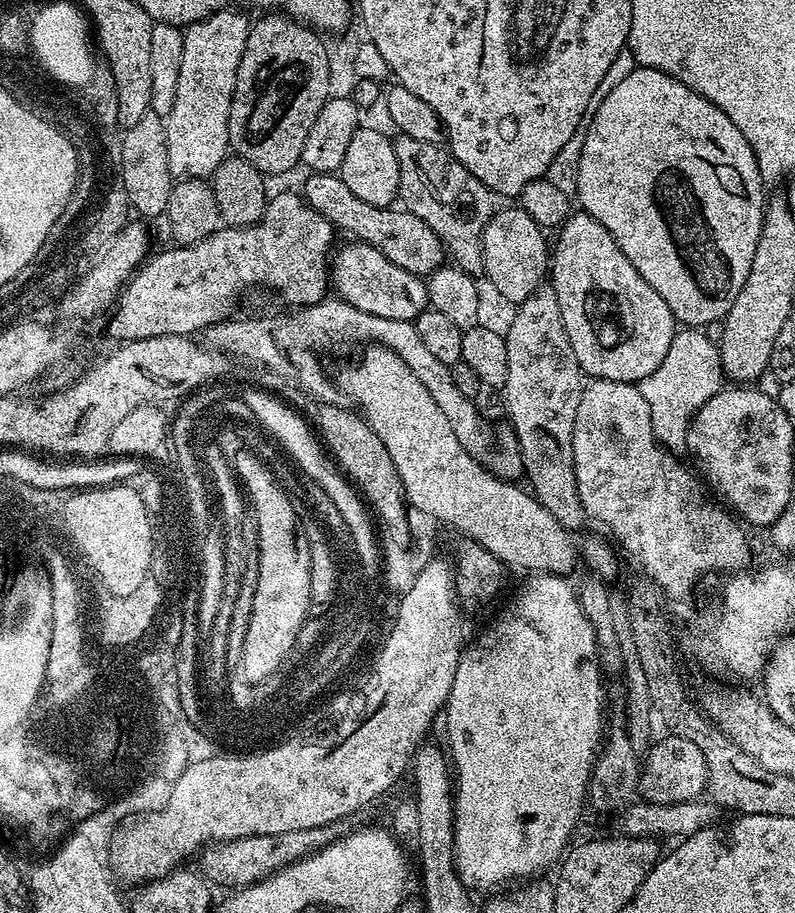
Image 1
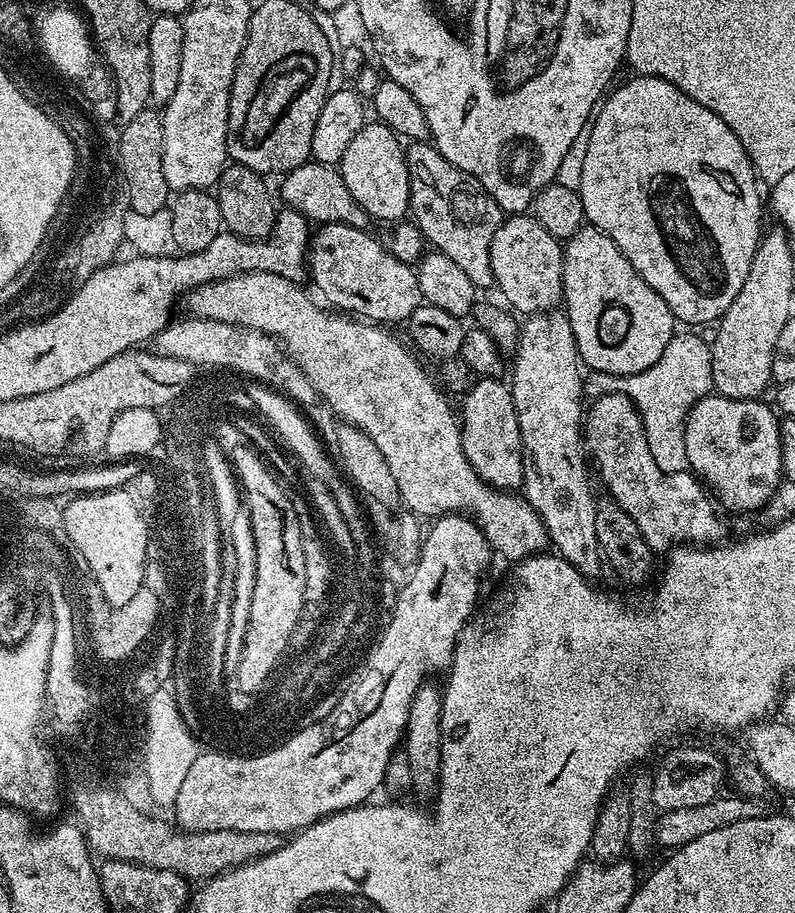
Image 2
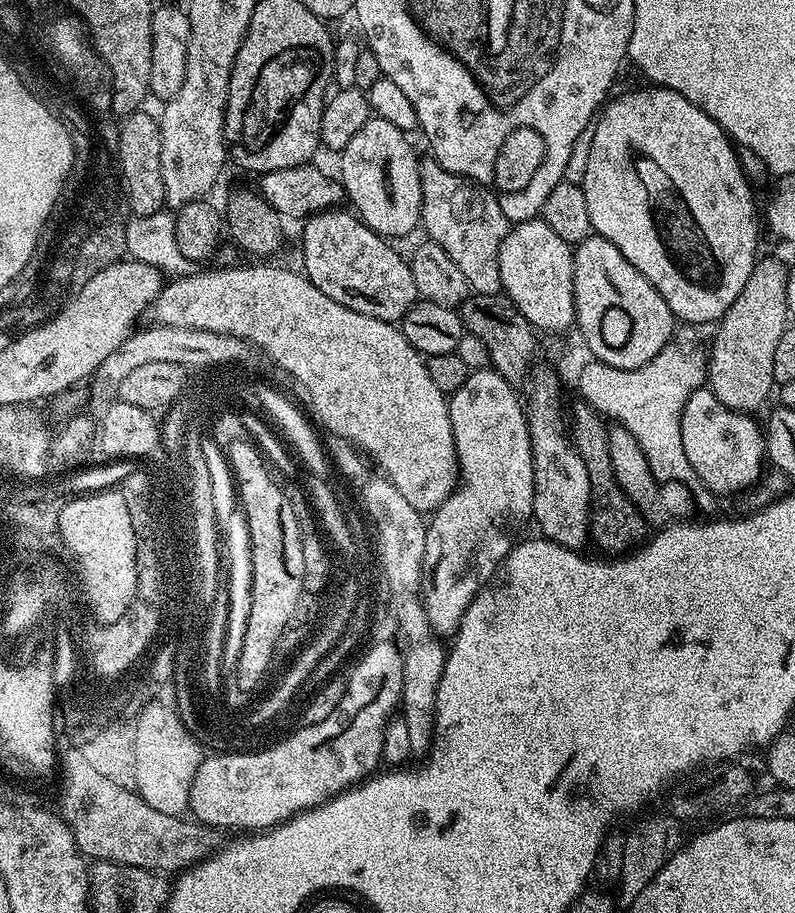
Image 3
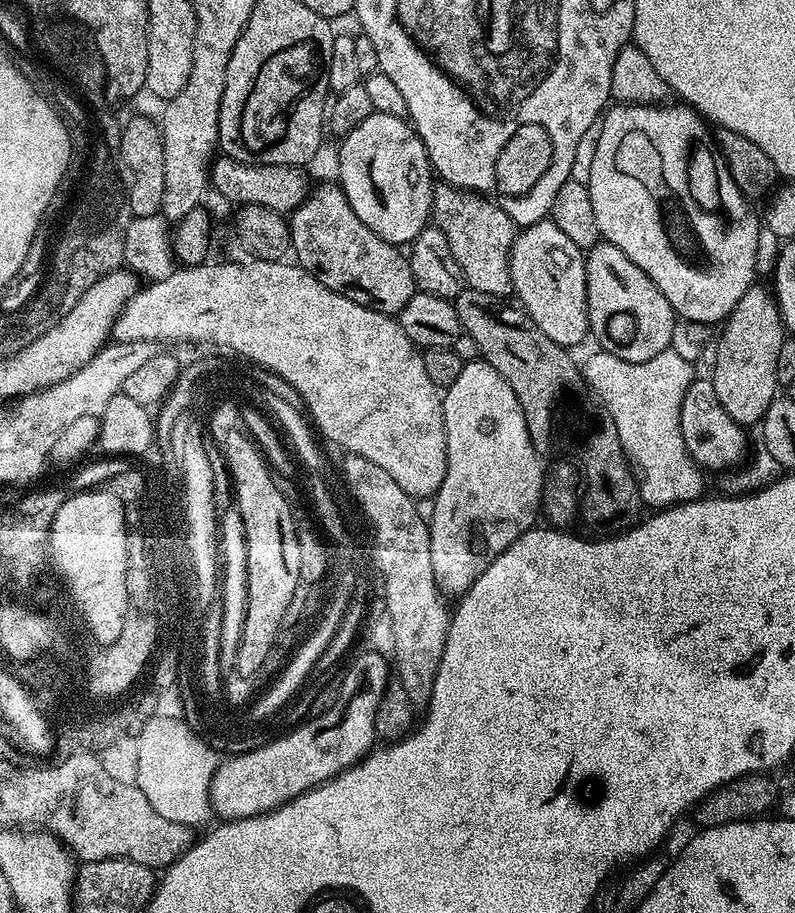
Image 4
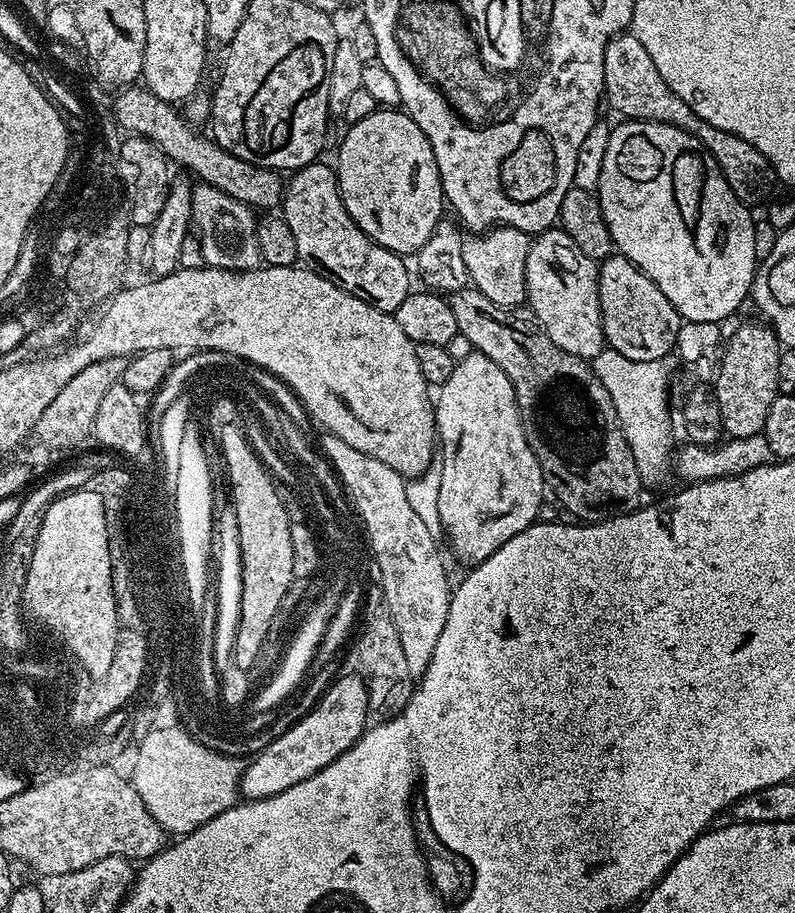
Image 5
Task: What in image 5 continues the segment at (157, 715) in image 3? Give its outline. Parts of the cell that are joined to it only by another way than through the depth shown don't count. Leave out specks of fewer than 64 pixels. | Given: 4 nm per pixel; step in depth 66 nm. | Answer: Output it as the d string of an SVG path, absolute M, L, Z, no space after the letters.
M156 732L156 736L148 736L148 744L144 745L143 752L140 753L136 784L143 792L146 810L150 810L154 819L164 827L165 833L176 832L177 837L182 837L237 803L240 776L245 767L243 759L216 752L193 739L191 733L180 736L180 732Z

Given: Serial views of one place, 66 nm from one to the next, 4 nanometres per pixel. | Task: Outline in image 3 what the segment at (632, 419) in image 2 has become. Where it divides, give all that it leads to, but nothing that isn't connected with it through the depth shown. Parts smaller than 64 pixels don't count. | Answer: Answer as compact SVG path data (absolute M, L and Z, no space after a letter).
M619 426L609 427L608 449L620 488L636 503L636 509L640 511L641 516L649 525L663 526L669 522L679 522L693 515L691 513L692 508L694 509L692 491L684 484L662 484L656 480L646 462L646 454L642 454L634 434L630 434L625 428Z

